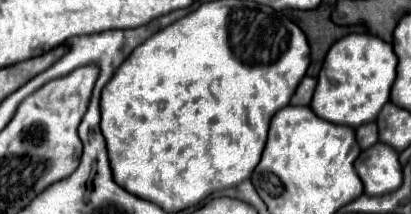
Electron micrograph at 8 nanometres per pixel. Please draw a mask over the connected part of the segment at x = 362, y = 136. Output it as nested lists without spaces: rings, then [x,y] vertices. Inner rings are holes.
[[[370,122],[370,124],[364,124],[364,126],[356,128],[356,140],[358,140],[362,150],[366,150],[368,146],[374,146],[378,142],[378,126],[376,126],[376,122]]]

